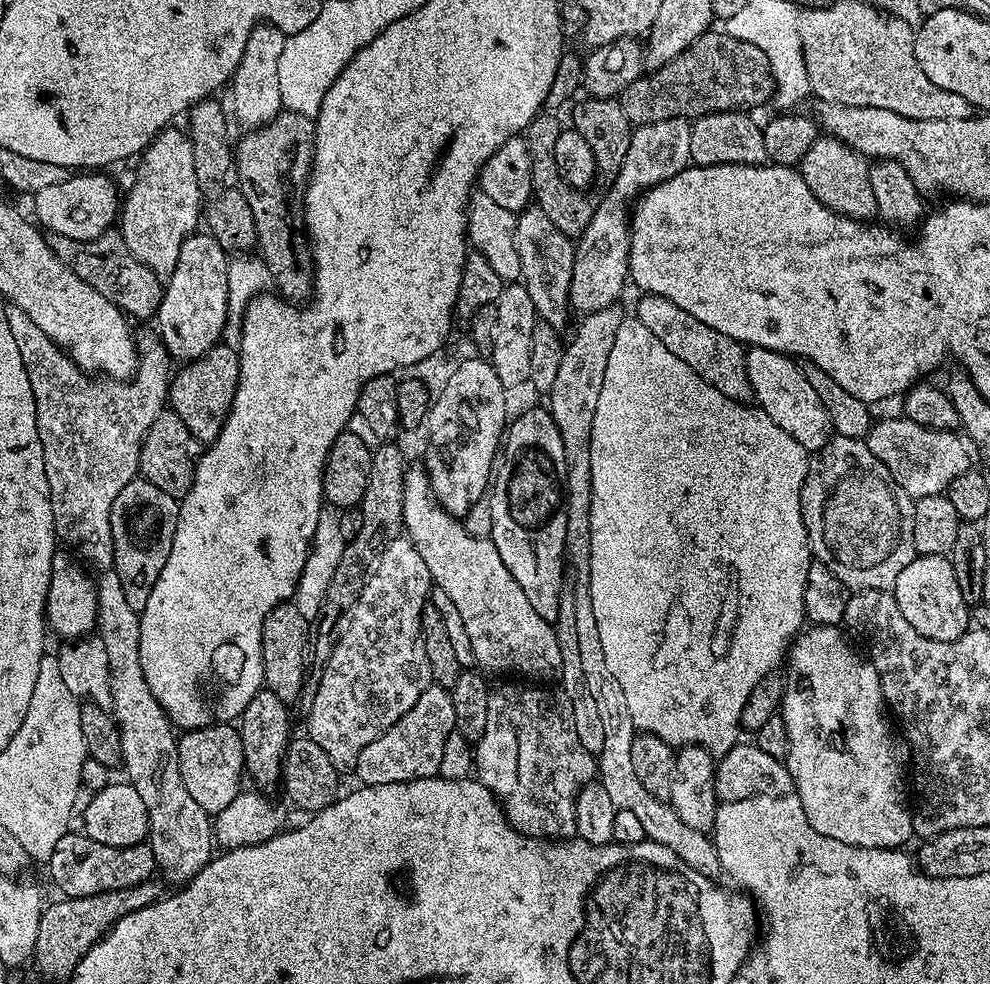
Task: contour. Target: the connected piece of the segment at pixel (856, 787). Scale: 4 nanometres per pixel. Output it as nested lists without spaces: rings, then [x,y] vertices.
[[[812,624],[805,627],[791,641],[786,653],[788,672],[784,676],[784,697],[780,703],[778,714],[786,722],[786,738],[788,739],[788,755],[786,763],[792,775],[794,794],[802,802],[803,816],[808,824],[814,826],[818,834],[826,834],[826,838],[834,838],[840,845],[850,848],[895,848],[904,846],[908,839],[913,839],[912,808],[910,807],[910,788],[906,781],[910,776],[910,749],[907,743],[896,741],[892,728],[888,725],[889,717],[886,715],[884,691],[880,685],[880,675],[873,666],[871,659],[863,651],[860,652],[840,633],[839,627],[831,624]]]

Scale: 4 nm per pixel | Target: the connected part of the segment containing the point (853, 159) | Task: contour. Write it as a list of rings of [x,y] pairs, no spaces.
[[[827,134],[816,138],[814,145],[810,146],[798,165],[800,177],[824,206],[841,216],[861,222],[869,221],[877,215],[874,188],[870,183],[870,168],[867,157]]]

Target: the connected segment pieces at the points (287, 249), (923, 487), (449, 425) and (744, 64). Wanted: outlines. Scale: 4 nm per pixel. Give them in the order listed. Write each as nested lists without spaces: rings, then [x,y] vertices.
[[[281,110],[270,123],[245,131],[243,135],[244,137],[234,144],[234,176],[235,179],[240,179],[238,187],[254,214],[259,255],[270,270],[275,291],[283,299],[289,302],[307,301],[314,291],[314,265],[302,215],[302,197],[308,173],[312,171],[316,125],[307,116]]]
[[[905,416],[873,423],[864,441],[886,466],[897,489],[914,500],[945,493],[950,482],[972,466],[968,458],[969,447],[955,431],[926,428]]]
[[[484,358],[464,360],[448,376],[444,389],[432,401],[428,410],[426,429],[428,440],[436,452],[428,452],[422,459],[422,467],[428,474],[428,485],[432,487],[432,495],[441,508],[457,518],[463,518],[471,512],[478,501],[485,499],[494,476],[494,465],[502,448],[502,437],[509,423],[508,400],[506,389],[494,374],[491,363]]]
[[[725,30],[703,32],[682,54],[666,66],[639,76],[618,99],[633,126],[670,118],[695,118],[715,112],[753,110],[776,95],[776,82],[766,54],[750,42],[734,38]]]

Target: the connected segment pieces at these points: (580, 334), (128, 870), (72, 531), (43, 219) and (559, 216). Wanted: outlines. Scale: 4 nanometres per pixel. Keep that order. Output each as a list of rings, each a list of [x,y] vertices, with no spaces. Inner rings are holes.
[[[609,306],[602,310],[594,310],[587,313],[583,317],[584,320],[576,328],[576,333],[572,336],[572,341],[569,339],[564,345],[564,353],[562,354],[562,363],[558,366],[558,375],[554,378],[554,386],[546,393],[546,407],[552,413],[554,418],[554,426],[558,426],[558,434],[562,434],[562,450],[566,454],[566,478],[564,479],[564,509],[566,510],[566,542],[564,543],[564,554],[566,557],[567,567],[570,569],[570,576],[576,579],[576,585],[571,585],[570,591],[574,594],[574,622],[578,633],[578,651],[582,657],[582,671],[586,678],[586,686],[590,686],[590,695],[594,697],[594,703],[598,709],[598,714],[602,718],[603,731],[603,745],[602,750],[598,754],[598,783],[600,783],[606,790],[606,794],[610,794],[610,802],[614,802],[616,808],[622,810],[631,810],[640,821],[641,826],[646,829],[647,839],[658,842],[662,846],[670,846],[670,850],[674,850],[674,854],[678,854],[678,858],[682,858],[692,868],[697,868],[705,876],[715,877],[715,872],[721,871],[720,859],[716,853],[715,843],[705,833],[694,830],[690,826],[686,826],[686,822],[682,822],[682,818],[678,816],[676,811],[672,809],[671,803],[668,800],[659,800],[654,798],[654,794],[650,794],[650,790],[646,790],[646,786],[642,786],[642,781],[638,779],[636,771],[634,771],[634,758],[630,758],[630,750],[634,746],[634,738],[638,734],[638,730],[634,726],[634,722],[630,718],[630,710],[626,707],[626,694],[622,694],[622,686],[618,686],[618,681],[614,679],[614,674],[610,674],[610,666],[606,666],[606,654],[602,654],[602,638],[598,635],[598,622],[594,618],[594,602],[590,598],[590,506],[592,505],[592,475],[590,474],[590,434],[592,433],[592,423],[594,422],[594,410],[598,410],[598,394],[602,394],[602,382],[606,379],[606,362],[610,358],[610,350],[614,346],[614,334],[618,334],[618,326],[622,326],[622,322],[626,319],[626,312],[620,306]]]
[[[83,834],[64,836],[62,842],[54,846],[54,854],[50,854],[46,868],[52,875],[53,882],[64,891],[61,893],[65,897],[89,896],[110,890],[133,888],[153,879],[157,871],[156,855],[146,842],[119,848],[118,846],[106,846],[102,842],[94,842]]]
[[[9,307],[8,321],[10,334],[14,334],[14,342],[18,346],[18,354],[22,354],[22,366],[26,366],[26,378],[30,378],[30,390],[34,390],[38,438],[42,442],[57,537],[63,543],[66,541],[74,546],[73,551],[85,563],[96,564],[98,568],[111,567],[113,532],[110,530],[110,510],[123,487],[139,475],[140,444],[154,418],[165,411],[170,383],[168,352],[155,335],[148,336],[144,341],[139,341],[136,370],[131,379],[93,378],[81,372],[80,367],[72,363],[71,356],[49,336],[42,334],[42,330],[30,322],[21,308]]]
[[[73,174],[70,179],[58,186],[46,186],[46,190],[35,193],[34,200],[37,216],[35,219],[41,229],[75,240],[93,240],[109,231],[117,223],[118,209],[122,203],[121,197],[116,197],[115,186],[104,177],[104,174]]]
[[[541,114],[528,123],[526,139],[530,150],[530,182],[532,183],[532,199],[539,208],[567,236],[578,238],[590,226],[590,218],[594,211],[593,201],[584,197],[585,193],[566,183],[556,165],[554,158],[554,142],[559,138],[562,125],[555,120],[555,115]]]

